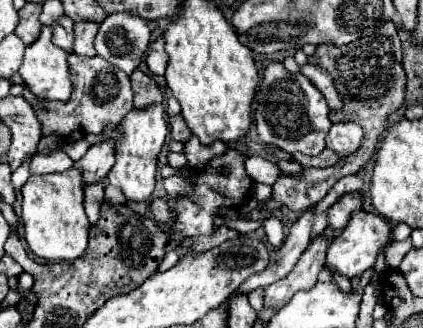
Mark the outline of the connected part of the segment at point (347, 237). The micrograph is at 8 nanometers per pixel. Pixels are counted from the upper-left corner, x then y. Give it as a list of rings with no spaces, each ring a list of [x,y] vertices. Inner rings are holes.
[[[360,211],[360,213],[356,213],[356,217],[350,219],[346,229],[332,241],[328,255],[326,255],[326,269],[330,271],[330,275],[338,273],[348,279],[362,275],[366,269],[370,269],[374,265],[378,249],[386,247],[388,243],[390,243],[390,225],[386,223],[386,219]]]

